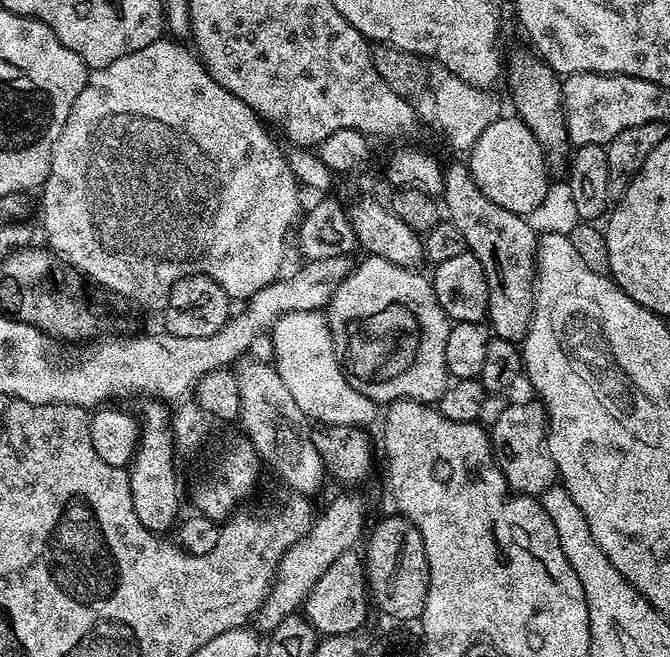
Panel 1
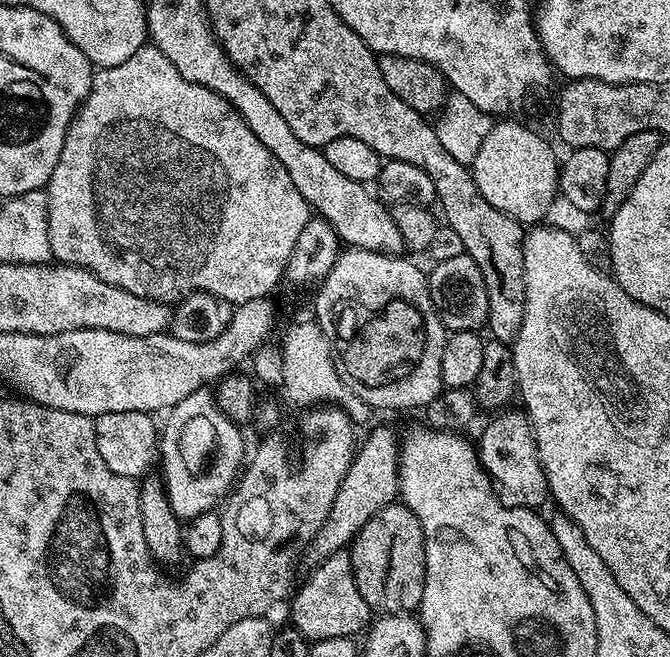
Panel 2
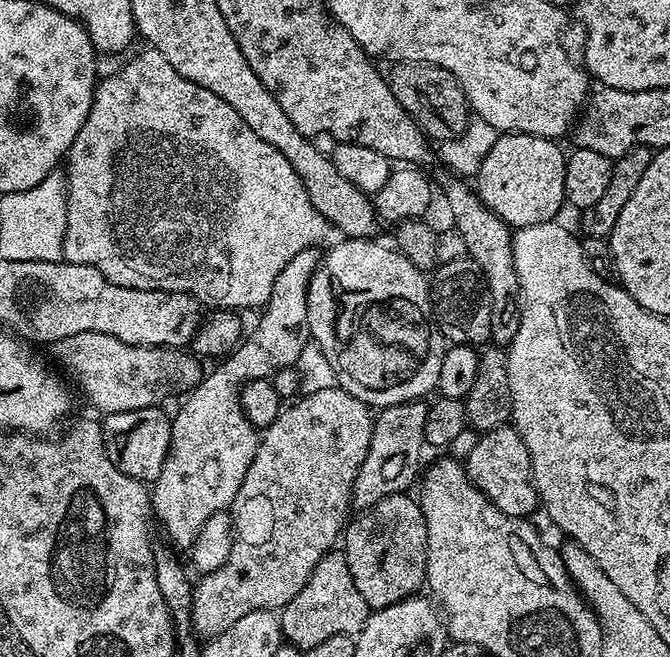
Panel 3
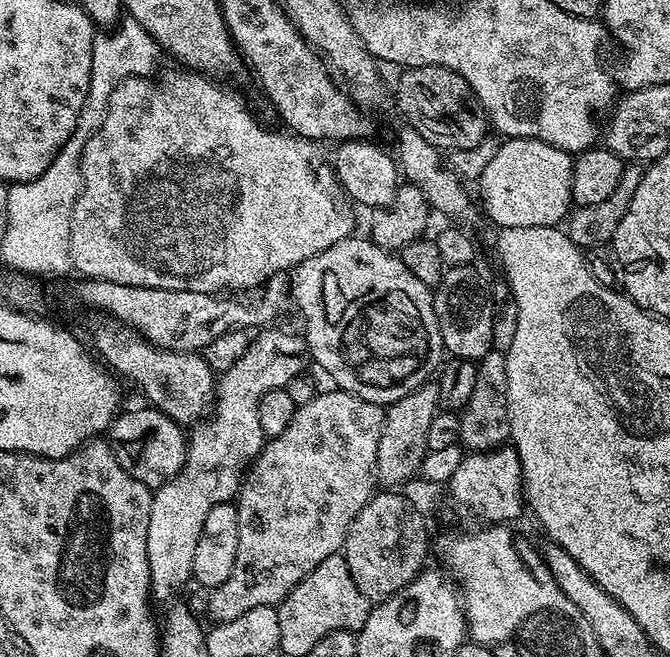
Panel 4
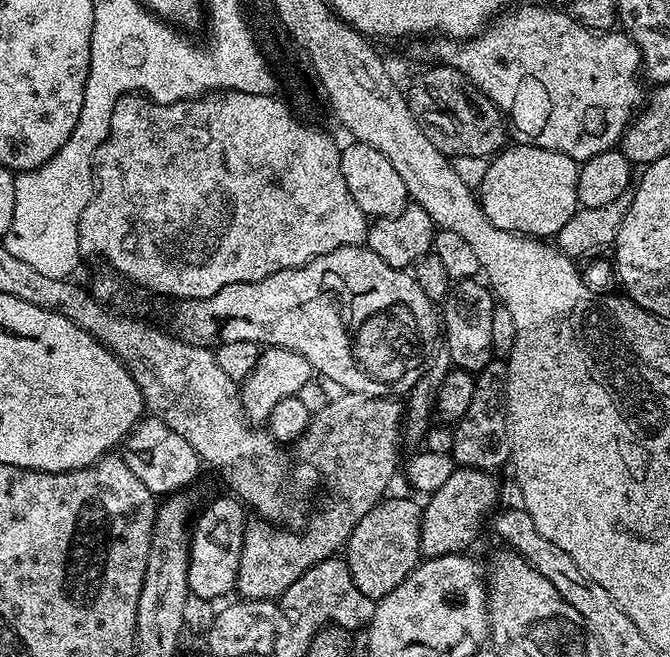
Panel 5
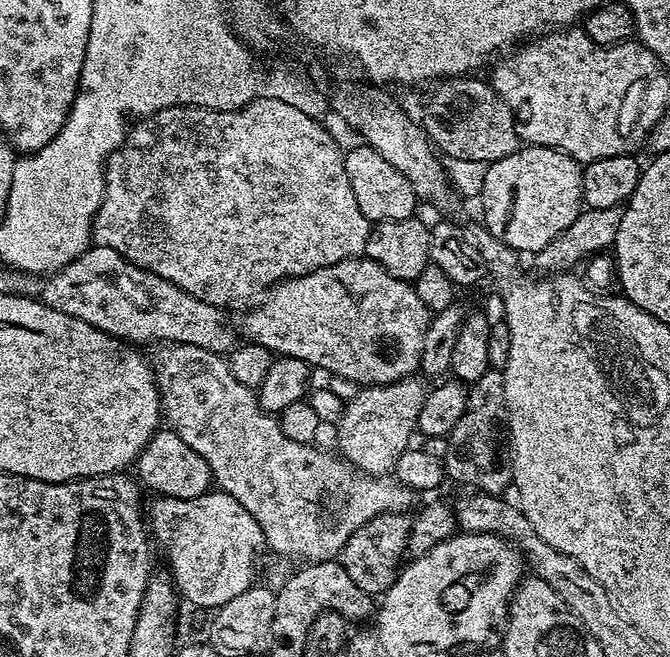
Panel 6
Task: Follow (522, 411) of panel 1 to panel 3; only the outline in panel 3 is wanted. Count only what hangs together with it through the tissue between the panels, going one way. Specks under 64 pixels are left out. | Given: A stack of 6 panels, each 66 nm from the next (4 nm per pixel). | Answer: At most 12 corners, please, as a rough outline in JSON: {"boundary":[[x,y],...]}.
{"boundary":[[515,427],[480,434],[463,461],[502,514],[537,511],[530,454]]}

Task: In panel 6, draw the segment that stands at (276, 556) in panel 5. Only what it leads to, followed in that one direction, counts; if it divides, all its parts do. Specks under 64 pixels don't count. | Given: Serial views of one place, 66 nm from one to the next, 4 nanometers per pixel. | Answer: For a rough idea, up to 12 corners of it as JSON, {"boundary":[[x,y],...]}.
{"boundary":[[417,378],[369,384],[343,405],[339,455],[387,477],[428,397]]}

